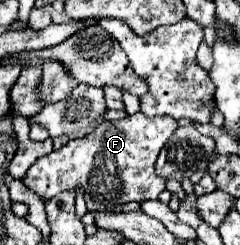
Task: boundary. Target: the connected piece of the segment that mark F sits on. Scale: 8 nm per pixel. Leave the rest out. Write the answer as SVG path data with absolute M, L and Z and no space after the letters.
M142 112L114 122L100 122L90 134L70 140L64 148L40 156L28 170L24 184L48 200L64 190L84 188L84 198L90 212L104 212L108 204L126 204L140 200L156 200L166 190L166 180L156 176L154 162L178 128L172 116L144 116Z

